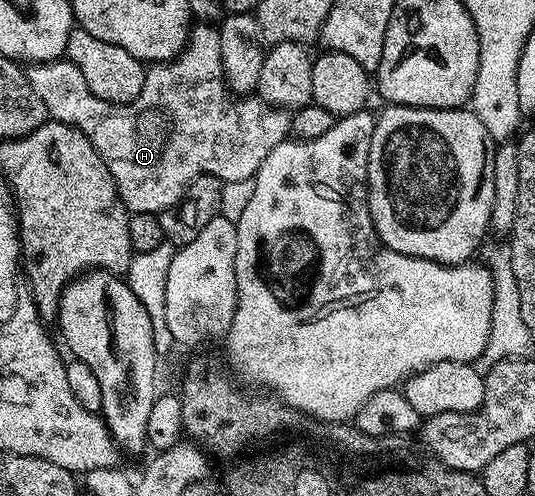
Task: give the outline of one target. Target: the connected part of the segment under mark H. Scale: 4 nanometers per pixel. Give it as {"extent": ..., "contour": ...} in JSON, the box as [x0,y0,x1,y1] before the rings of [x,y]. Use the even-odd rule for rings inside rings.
{"extent":[26,23,292,214],"contour":[[[196,23],[187,45],[175,59],[152,63],[147,68],[141,94],[128,104],[110,104],[97,98],[85,83],[81,70],[66,58],[30,65],[26,73],[33,90],[37,90],[41,102],[45,102],[48,117],[81,130],[81,134],[93,142],[93,150],[101,154],[109,174],[113,174],[121,202],[132,214],[158,214],[175,207],[183,199],[187,187],[199,176],[216,176],[224,182],[252,179],[261,162],[269,158],[269,150],[291,136],[292,113],[288,109],[272,108],[255,94],[238,96],[229,91],[223,79],[221,38],[214,23]]]}

